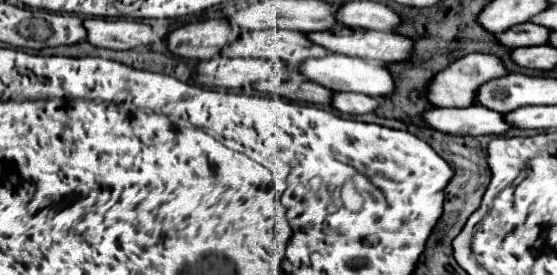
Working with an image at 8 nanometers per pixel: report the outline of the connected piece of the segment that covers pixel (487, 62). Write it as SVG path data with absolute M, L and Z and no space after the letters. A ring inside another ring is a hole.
M485 53L465 55L455 63L451 63L447 69L435 73L435 77L431 77L431 85L427 85L427 101L433 107L469 107L475 103L475 91L483 83L503 75L507 75L507 69L495 55L485 55Z

